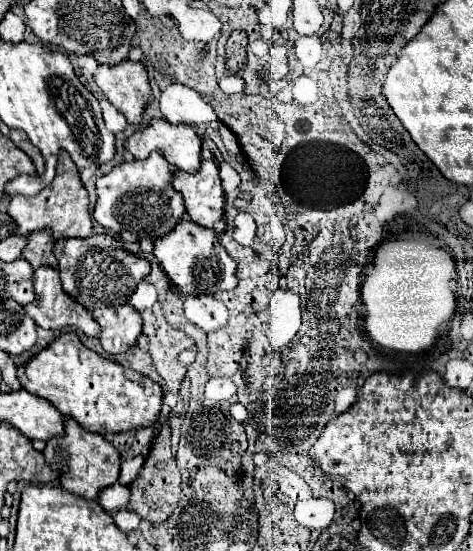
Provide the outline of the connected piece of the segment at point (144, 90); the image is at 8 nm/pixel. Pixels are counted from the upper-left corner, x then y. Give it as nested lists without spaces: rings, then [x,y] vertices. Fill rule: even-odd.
[[[126,59],[124,63],[118,63],[114,67],[98,65],[94,81],[108,97],[108,101],[120,113],[124,113],[128,123],[138,125],[142,121],[146,103],[152,97],[148,71],[142,61]]]

